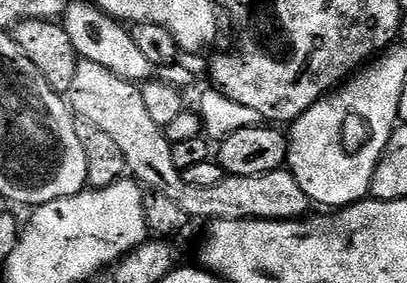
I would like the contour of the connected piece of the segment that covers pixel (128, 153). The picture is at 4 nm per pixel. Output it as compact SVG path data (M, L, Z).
M80 59L74 69L74 85L67 92L67 102L79 118L98 125L122 149L131 178L152 191L166 193L193 220L205 219L303 219L309 214L310 200L302 193L302 185L287 169L262 173L258 177L229 175L214 189L198 189L186 185L184 173L171 160L173 144L169 143L165 128L154 125L150 112L142 102L140 87L131 79L110 73L103 65Z

